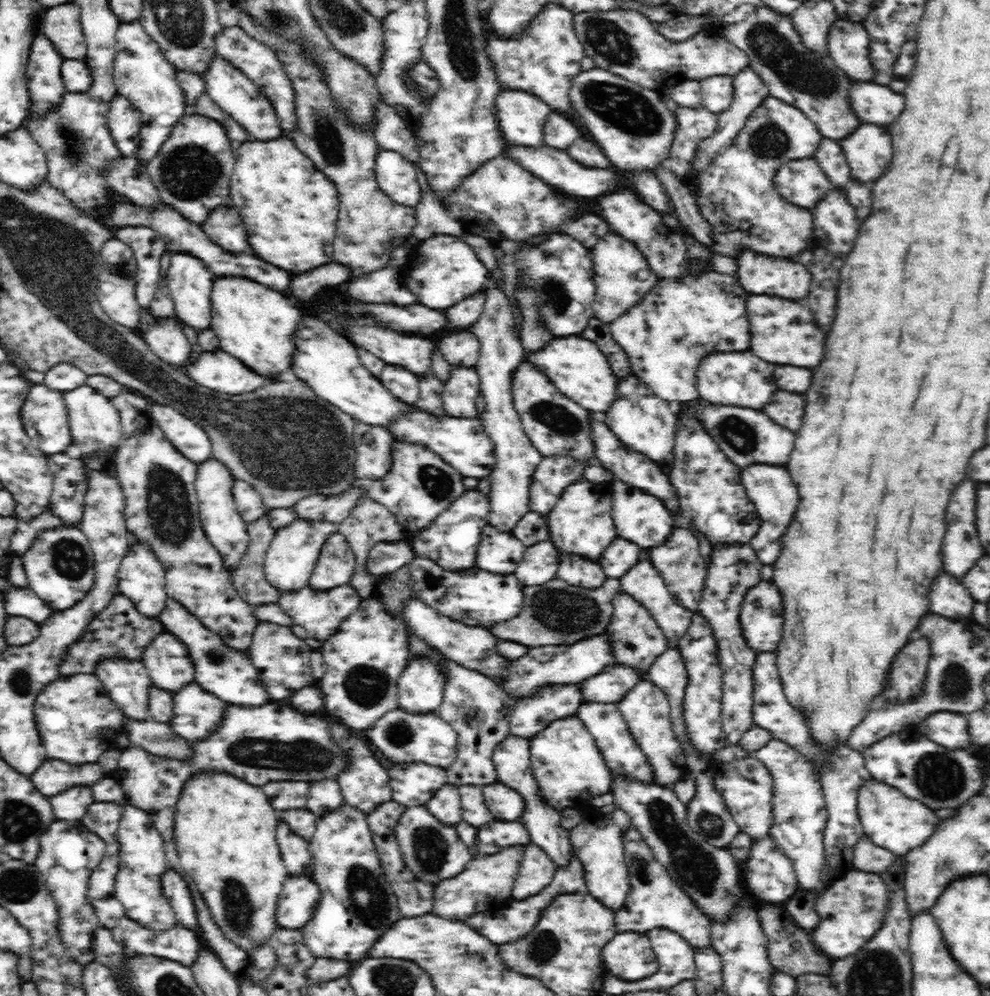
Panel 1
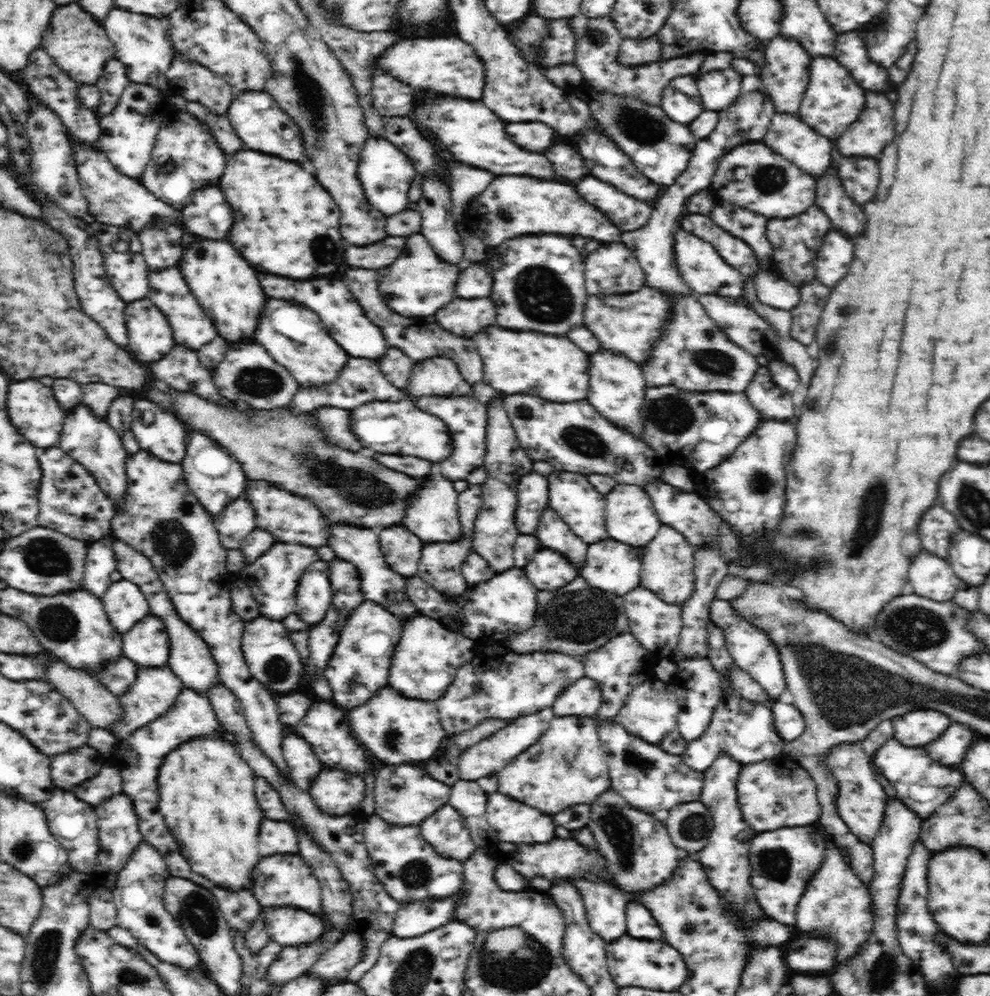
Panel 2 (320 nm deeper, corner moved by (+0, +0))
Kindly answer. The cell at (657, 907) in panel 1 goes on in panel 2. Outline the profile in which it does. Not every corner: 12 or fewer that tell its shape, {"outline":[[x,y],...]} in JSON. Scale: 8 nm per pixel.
{"outline":[[614,789],[586,828],[618,886],[638,896],[688,852]]}

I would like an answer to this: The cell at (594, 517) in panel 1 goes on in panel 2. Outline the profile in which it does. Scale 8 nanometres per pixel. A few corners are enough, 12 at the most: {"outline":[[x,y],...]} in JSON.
{"outline":[[587,475],[547,476],[549,506],[584,542],[606,537],[604,495]]}

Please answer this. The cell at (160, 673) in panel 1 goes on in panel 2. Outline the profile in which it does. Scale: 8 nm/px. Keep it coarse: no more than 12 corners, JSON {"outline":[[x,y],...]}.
{"outline":[[146,616],[124,634],[122,652],[138,667],[166,666],[165,623]]}

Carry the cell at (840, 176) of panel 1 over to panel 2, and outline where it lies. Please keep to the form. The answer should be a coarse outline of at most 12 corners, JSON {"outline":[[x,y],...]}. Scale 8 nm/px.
{"outline":[[838,170],[817,178],[815,204],[850,240],[866,226],[862,208],[846,195]]}

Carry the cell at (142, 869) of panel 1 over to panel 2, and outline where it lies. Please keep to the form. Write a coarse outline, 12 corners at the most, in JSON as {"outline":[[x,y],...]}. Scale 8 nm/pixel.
{"outline":[[142,842],[114,882],[117,924],[162,962],[203,968],[165,909],[164,858]]}

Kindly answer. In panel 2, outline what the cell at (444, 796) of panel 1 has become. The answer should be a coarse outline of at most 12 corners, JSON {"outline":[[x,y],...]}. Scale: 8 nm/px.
{"outline":[[449,803],[421,822],[434,850],[464,864],[480,844]]}

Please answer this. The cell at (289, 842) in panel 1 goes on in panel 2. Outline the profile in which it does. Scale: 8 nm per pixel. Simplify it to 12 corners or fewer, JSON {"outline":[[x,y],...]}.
{"outline":[[299,854],[262,857],[251,894],[261,908],[320,916],[321,887]]}

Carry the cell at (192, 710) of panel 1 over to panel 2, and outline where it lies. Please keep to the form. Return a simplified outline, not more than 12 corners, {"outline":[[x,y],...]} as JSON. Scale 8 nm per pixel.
{"outline":[[164,666],[139,667],[118,694],[118,740],[162,717],[183,689]]}

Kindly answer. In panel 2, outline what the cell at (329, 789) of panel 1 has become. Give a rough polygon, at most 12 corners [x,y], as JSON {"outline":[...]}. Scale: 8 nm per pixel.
{"outline":[[296,733],[282,748],[290,778],[307,792],[323,762]]}

